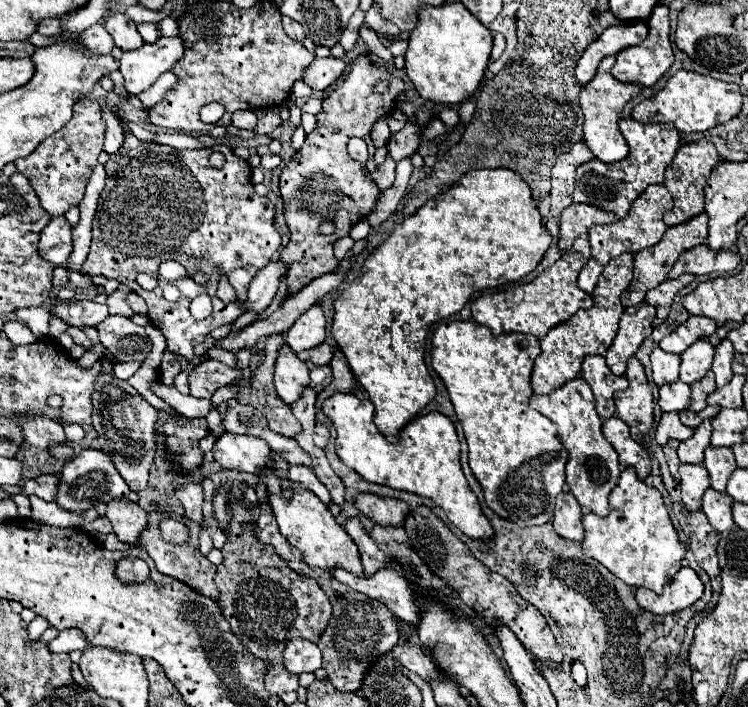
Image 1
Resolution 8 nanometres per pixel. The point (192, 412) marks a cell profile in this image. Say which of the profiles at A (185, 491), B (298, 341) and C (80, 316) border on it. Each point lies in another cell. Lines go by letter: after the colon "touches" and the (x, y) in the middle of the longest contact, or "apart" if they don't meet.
A: apart
B: apart
C: apart

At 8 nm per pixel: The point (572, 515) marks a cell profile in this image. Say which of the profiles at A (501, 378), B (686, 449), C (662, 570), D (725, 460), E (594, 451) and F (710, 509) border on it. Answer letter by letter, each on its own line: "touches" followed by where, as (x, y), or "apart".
A: touches (554, 503)
B: apart
C: touches (584, 534)
D: apart
E: touches (576, 499)
F: apart

